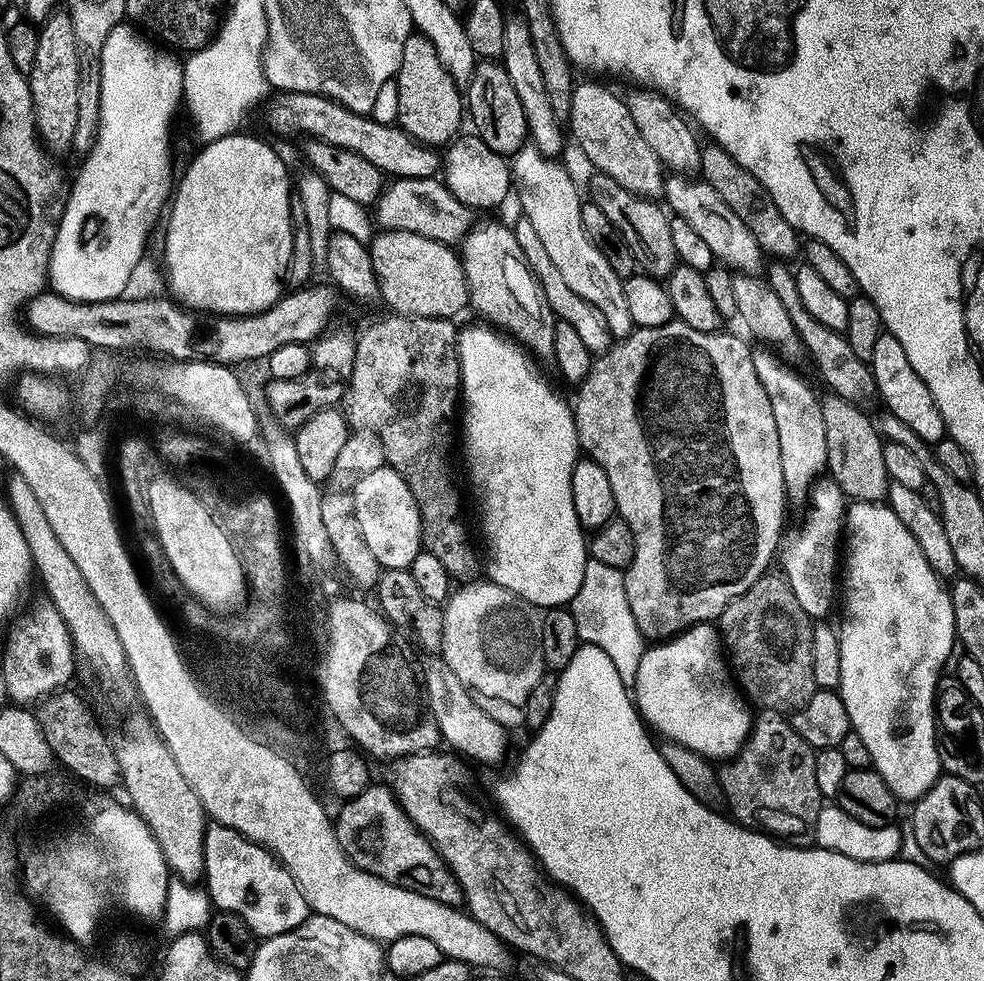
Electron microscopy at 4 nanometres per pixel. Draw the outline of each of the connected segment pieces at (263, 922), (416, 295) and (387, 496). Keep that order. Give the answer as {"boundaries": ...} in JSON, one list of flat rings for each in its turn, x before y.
{"boundaries":[[[208,826,204,838,206,892,213,905,233,912,257,938,286,934,307,920,310,909,294,878,276,856,234,829]],[[380,230,377,233,370,240,374,274,380,283,380,300,388,303,393,313,402,316,433,316,447,320,456,318,463,308,469,307,466,274,455,247,434,242,434,238,422,238,422,234,410,234,406,230]],[[385,466,358,482,351,493,362,538,366,538,366,546,370,546,370,554,374,554,381,569,411,569,414,558,422,550,422,526,414,494,410,494,410,486,406,486,396,471]]]}

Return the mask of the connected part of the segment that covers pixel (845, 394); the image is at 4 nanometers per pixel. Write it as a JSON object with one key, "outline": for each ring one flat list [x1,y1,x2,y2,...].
{"outline":[[784,262,769,263,766,268,766,281,790,314,790,322,794,322,794,330,798,330,798,338,804,343,807,359,812,359,813,366,820,371,820,376,831,395,846,398,846,402,857,406,868,406,866,404,872,399,875,401,878,396,874,374,868,361,858,358,858,354,850,350,850,342,842,332,830,330,830,326,822,326,822,322,807,313,806,306,802,306,802,298,798,295,795,271,788,267]]}

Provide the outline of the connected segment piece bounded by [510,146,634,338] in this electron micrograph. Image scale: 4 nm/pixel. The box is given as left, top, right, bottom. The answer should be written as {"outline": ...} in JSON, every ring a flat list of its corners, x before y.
{"outline":[[525,146,511,157,511,175,514,177,514,196,520,199,524,207,523,215,538,230,538,238,546,242,546,254,558,266,562,279,570,285,574,294,582,294,582,298,592,301,606,318,608,328,613,337,629,336,634,330,630,310,626,306,624,280,614,270,610,270,610,262,602,258,598,246,590,242,586,230,580,221,580,205,582,196,576,193,576,184,572,176,556,164,555,159,542,156,537,148]]}

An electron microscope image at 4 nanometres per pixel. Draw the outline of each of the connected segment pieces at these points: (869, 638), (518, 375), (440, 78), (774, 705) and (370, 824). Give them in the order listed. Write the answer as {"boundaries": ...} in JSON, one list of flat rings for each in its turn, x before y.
{"boundaries":[[[854,500,847,505,846,508,846,556,848,552,848,565,842,568,842,594,844,590,844,625,838,628,840,648,841,648,841,680,838,687,842,702,846,702,846,714,850,714,850,722,852,723,852,732,856,740,866,742,866,750,872,752,872,767,877,769,882,778,890,786,890,790,895,792,897,801,915,802,920,799,920,794,924,792,929,784,933,784,938,775,938,721,936,718,936,701,938,699,938,674,945,671,944,656,948,656,952,652,952,644,954,648,954,629,952,626,952,597,938,582,938,577,933,568,929,568,926,562,926,554,922,554,922,550,918,546,918,542,914,538,914,534,910,534,910,530,906,530,906,526,902,526,902,522,898,522,898,514,894,514,894,510,888,507,884,502,866,502,865,500]],[[480,326,484,328,463,328,461,327,458,332,458,355,460,357,460,387,462,389,462,416,464,412,464,464,468,467,468,480,476,487,476,496,480,499,480,508,484,513,481,514,480,520,484,523,484,540,488,543,488,576,487,579,493,584,502,586,506,590,510,590,514,594,521,596,526,602,535,604,537,608,541,610,547,610,547,608,556,608,559,604,564,606,571,605,572,599,578,594,578,590,582,586,584,577,589,571,588,564,590,565,590,557,588,555,588,545,586,543,585,529,580,527,580,519,578,514,574,510,574,498,570,494,570,478,572,477,572,471,576,465,578,459,578,453,581,451,580,440,576,437,576,418,574,415,574,408,571,403,568,404,564,400,560,400,560,396,554,389,548,385,548,380,542,373,536,369,537,361,533,359,531,355,525,349,521,348,515,340,509,338,507,335,501,334,497,329,491,326]],[[413,34,406,38,406,46,402,46,402,62,394,77,398,84,398,112,395,123,406,134,410,134,418,142,429,146,448,146,456,140,461,131,460,123,466,120,466,100,462,95,461,85,450,78,446,66,442,66,442,58,438,58,438,50,430,42,430,38]],[[772,575,758,578,758,582,754,582,746,594,738,594,738,598,726,606,726,610,718,617,718,631,730,671,741,693,757,709,791,714,806,706,806,702,810,702,818,690,813,673,814,620,798,604,791,583,785,577,783,580,780,576]],[[369,786,343,807,340,817,335,817,335,831,344,857,354,866,436,902,456,906,463,901,464,895,452,871,436,853,427,836,418,831,405,814,391,787]]]}

